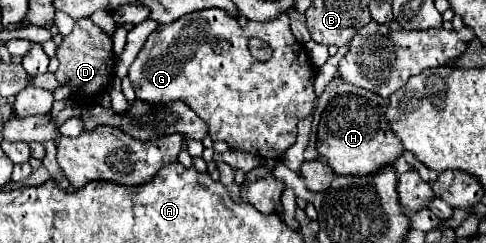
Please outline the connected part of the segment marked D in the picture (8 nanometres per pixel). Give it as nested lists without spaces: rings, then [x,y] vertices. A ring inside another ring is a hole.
[[[82,18],[76,22],[72,34],[64,36],[62,44],[56,50],[56,58],[60,68],[56,70],[56,80],[62,86],[70,88],[70,100],[78,106],[88,106],[94,98],[104,92],[114,76],[114,54],[112,54],[112,40],[110,36],[96,26],[90,18]]]

